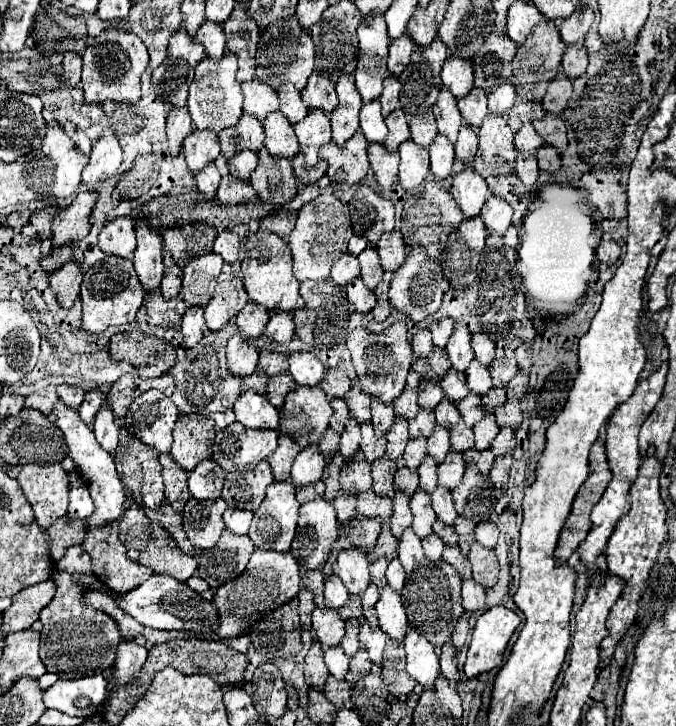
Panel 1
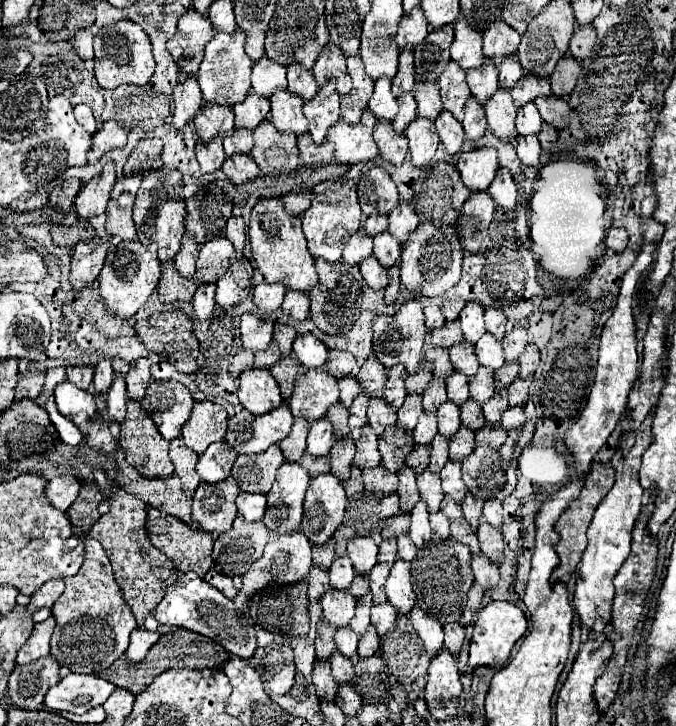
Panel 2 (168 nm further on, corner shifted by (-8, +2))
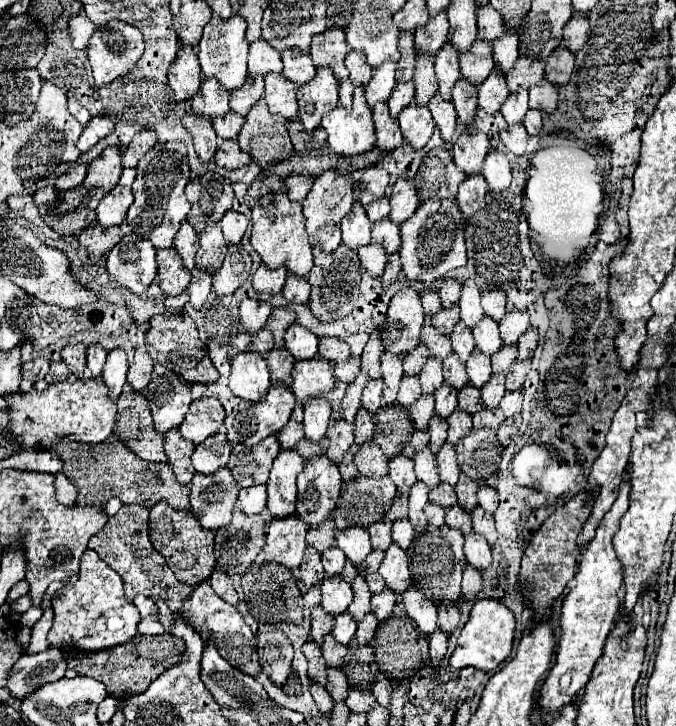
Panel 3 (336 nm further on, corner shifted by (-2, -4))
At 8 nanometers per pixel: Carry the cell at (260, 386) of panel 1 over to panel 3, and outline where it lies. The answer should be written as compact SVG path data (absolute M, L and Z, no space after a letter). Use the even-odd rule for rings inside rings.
M265 327L259 335L253 337L249 351L257 353L257 355L267 355L271 349L273 349L273 335L271 335L271 331Z

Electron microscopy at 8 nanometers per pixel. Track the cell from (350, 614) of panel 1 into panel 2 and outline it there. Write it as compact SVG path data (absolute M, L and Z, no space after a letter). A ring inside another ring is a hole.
M355 573L355 581L351 583L349 591L355 595L355 597L361 597L369 591L369 577L367 575L361 575L361 573Z

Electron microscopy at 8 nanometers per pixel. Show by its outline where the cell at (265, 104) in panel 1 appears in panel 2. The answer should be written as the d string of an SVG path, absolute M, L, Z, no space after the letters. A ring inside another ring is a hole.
M267 55L255 61L253 65L253 89L257 95L271 97L271 93L277 87L287 87L287 77L285 77L287 67L281 63L275 63Z

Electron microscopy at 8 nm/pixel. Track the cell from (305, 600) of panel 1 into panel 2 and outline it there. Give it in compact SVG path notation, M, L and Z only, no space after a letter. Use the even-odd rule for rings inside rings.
M313 565L311 571L309 571L309 577L305 579L307 585L309 585L309 599L311 601L317 601L323 597L323 593L329 589L329 575L323 567L319 565Z

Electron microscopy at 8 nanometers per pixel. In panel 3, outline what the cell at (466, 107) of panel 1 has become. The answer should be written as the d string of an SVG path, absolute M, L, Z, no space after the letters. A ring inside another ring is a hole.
M481 39L475 41L475 45L459 55L459 63L461 63L461 75L471 81L471 85L481 85L487 75L491 73L491 69L495 69L493 65L493 57L491 57L491 49L493 45L491 43L485 43Z

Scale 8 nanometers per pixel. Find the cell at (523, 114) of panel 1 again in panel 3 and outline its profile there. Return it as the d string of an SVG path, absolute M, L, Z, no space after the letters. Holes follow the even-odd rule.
M519 57L515 61L515 67L511 73L507 73L507 87L511 93L515 93L515 89L529 89L531 85L537 85L539 81L545 79L543 73L543 63L539 61L529 61L525 57Z

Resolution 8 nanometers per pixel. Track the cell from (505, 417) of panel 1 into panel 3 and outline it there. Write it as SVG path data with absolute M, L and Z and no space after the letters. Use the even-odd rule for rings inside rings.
M517 361L511 371L507 373L507 381L505 381L505 389L507 391L517 391L523 387L523 381L525 381L525 375L529 371L529 361Z

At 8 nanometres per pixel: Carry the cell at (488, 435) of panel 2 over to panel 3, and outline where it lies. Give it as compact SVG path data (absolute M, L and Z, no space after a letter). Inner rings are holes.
M483 409L481 413L473 415L473 429L493 429L493 431L497 431L503 425L503 421L505 421L505 417L499 409L495 409L495 411Z

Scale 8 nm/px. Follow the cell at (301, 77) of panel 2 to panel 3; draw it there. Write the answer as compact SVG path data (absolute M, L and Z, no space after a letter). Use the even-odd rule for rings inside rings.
M287 49L281 53L283 59L283 77L295 83L297 87L307 85L315 77L315 67L309 55L301 55L297 49Z

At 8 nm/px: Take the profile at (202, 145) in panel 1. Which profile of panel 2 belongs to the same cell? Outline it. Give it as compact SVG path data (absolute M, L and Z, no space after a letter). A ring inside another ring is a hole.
M205 103L197 111L193 123L199 133L199 139L209 143L215 135L229 135L233 131L233 109L229 105L219 105L219 103Z

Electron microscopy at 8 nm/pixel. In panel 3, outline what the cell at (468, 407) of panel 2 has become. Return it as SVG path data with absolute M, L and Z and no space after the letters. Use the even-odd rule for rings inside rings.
M465 385L459 391L459 409L463 409L463 413L469 413L469 415L475 415L475 413L483 411L481 391L471 387L471 385Z

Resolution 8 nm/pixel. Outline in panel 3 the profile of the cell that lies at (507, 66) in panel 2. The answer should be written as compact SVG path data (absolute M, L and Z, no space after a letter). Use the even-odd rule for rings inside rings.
M505 29L503 35L493 43L495 67L497 67L503 75L507 75L507 73L513 69L515 59L519 57L517 45L519 45L519 39L517 39L517 31L515 31L515 29Z

